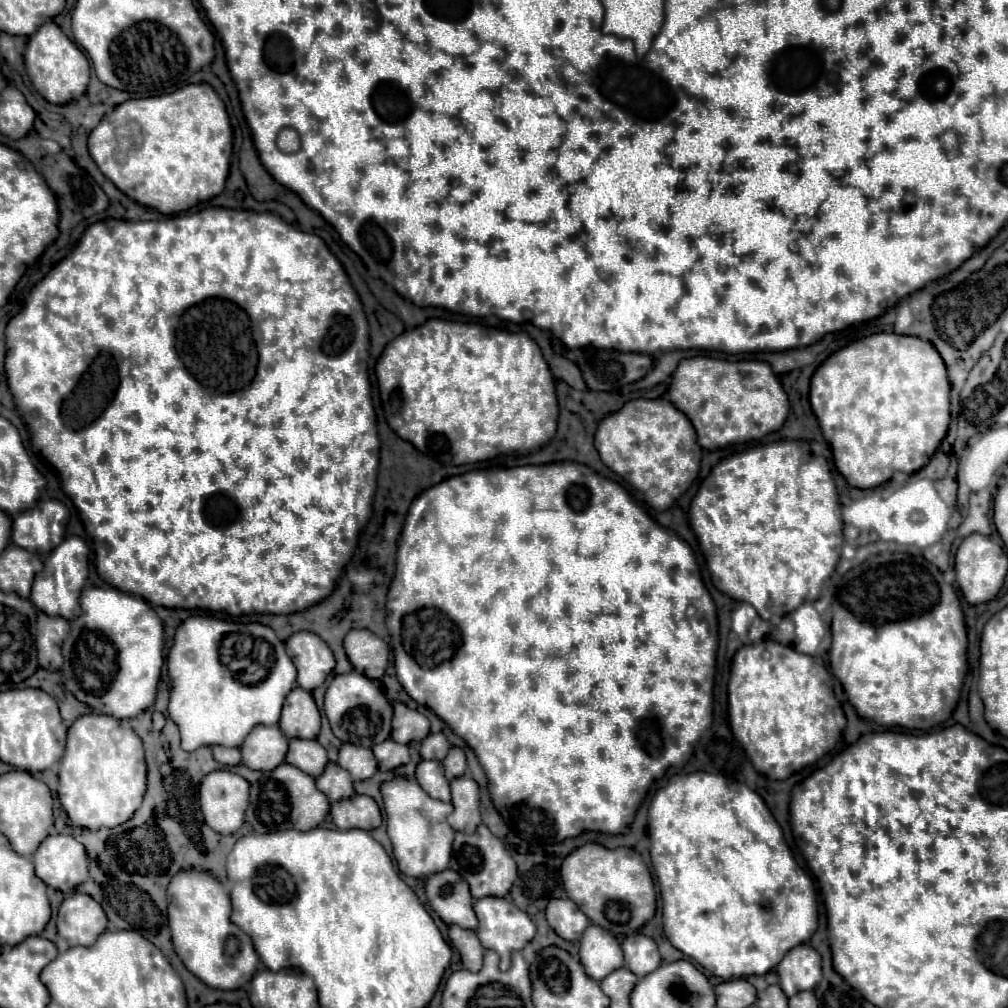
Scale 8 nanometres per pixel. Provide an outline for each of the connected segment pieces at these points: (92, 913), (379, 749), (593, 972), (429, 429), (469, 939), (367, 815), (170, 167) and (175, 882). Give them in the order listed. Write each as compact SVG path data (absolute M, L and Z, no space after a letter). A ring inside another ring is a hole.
M71 894L57 912L57 934L69 946L91 946L107 928L107 916L91 896Z
M395 740L381 742L379 746L373 746L373 754L379 762L379 770L393 770L397 766L403 766L409 762L409 750L403 744L397 744Z
M589 924L589 928L583 932L579 958L587 976L597 982L611 974L611 970L623 966L621 944L607 930L595 924Z
M431 319L423 326L417 326L413 330L403 332L393 342L389 342L377 360L375 366L377 382L379 382L379 394L383 402L383 412L387 418L387 424L403 438L409 440L419 452L425 456L445 462L445 464L473 464L481 460L489 460L497 454L509 454L509 452L531 452L535 448L545 446L557 428L557 398L555 398L555 378L549 372L549 366L539 350L539 346L525 334L525 332L511 333L501 329L488 328L475 323L453 322L451 320Z
M449 926L449 940L459 950L463 966L471 972L479 972L481 964L483 964L485 948L481 946L477 934L473 930L465 930L465 928L459 928L459 926Z
M355 794L351 798L331 804L331 820L339 830L373 830L381 824L381 812L373 798Z
M189 84L171 94L127 100L119 104L113 114L103 118L99 126L89 134L89 152L99 170L135 202L151 206L161 214L177 214L221 194L229 174L231 126L225 104L215 94L215 90L209 84ZM127 126L133 126L131 142L127 142L123 134L119 134Z
M181 870L167 886L167 920L171 942L189 972L211 988L235 990L247 984L259 964L251 938L231 922L231 900L205 870Z

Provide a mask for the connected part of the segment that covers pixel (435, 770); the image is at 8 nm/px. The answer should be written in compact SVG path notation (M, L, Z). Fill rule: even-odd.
M423 760L417 764L417 782L419 786L437 800L451 802L451 790L449 782L443 774L443 764L439 760Z

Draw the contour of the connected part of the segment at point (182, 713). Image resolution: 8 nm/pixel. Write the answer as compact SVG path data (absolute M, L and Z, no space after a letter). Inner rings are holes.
M191 616L175 632L173 646L167 654L167 670L171 678L169 718L179 726L181 748L193 752L201 746L241 746L243 738L257 726L275 726L279 722L285 696L295 688L297 670L285 654L283 642L275 632L260 623L241 625L223 622L213 616ZM244 631L254 638L265 639L275 650L275 666L259 684L247 686L231 676L231 670L219 660L219 644L225 634Z

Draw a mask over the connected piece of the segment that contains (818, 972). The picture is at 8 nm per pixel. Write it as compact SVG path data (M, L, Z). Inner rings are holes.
M809 944L795 946L785 954L783 962L779 962L777 974L781 990L787 996L797 994L799 990L813 990L823 978L821 956Z

